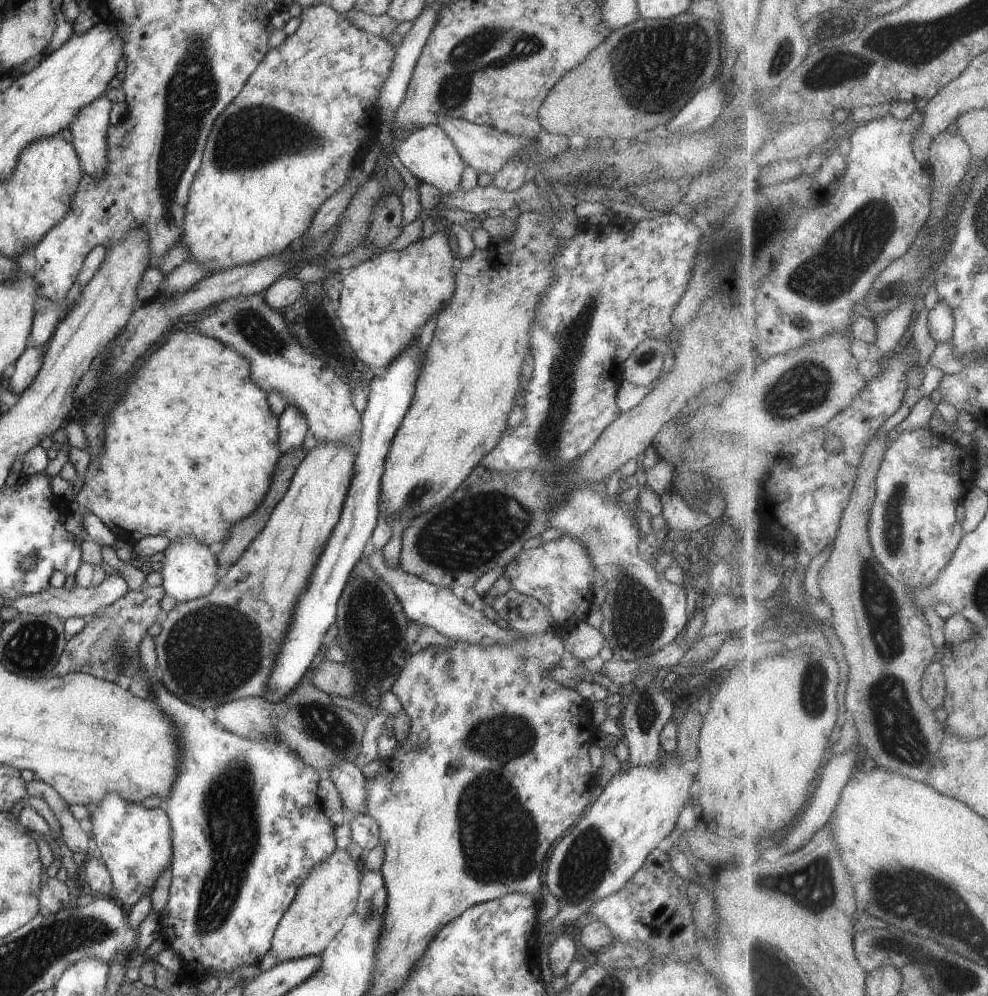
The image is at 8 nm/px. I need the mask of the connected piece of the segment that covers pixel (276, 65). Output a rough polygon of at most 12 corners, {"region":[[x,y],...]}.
{"region":[[304,9],[216,118],[186,261],[280,255],[380,131],[397,46]]}

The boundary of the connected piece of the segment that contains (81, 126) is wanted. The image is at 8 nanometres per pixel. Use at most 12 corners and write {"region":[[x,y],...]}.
{"region":[[102,95],[69,128],[83,174],[107,167],[113,102]]}

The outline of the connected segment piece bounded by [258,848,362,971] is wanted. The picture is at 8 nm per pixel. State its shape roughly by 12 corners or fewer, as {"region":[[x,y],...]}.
{"region":[[361,862],[316,865],[258,964],[320,955],[354,912]]}

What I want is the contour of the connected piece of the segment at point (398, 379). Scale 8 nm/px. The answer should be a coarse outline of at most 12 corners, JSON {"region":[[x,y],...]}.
{"region":[[417,340],[366,388],[353,477],[276,657],[283,701],[323,652],[378,524],[389,448],[417,381]]}

